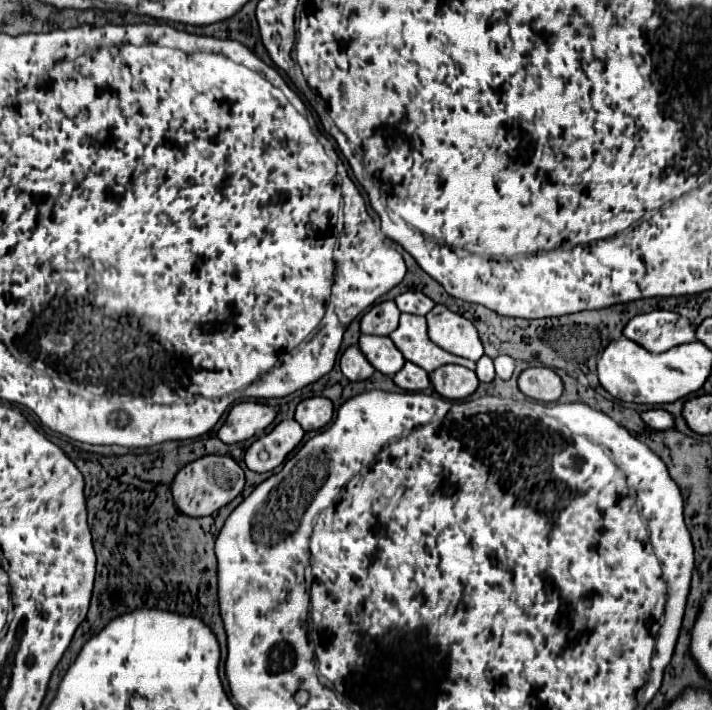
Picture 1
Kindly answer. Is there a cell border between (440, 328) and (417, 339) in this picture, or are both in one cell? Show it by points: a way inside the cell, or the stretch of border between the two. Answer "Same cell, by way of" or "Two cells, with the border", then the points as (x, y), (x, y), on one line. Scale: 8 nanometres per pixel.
Two cells, with the border (426, 317), (429, 338), (437, 346), (451, 354), (468, 358), (476, 363)

